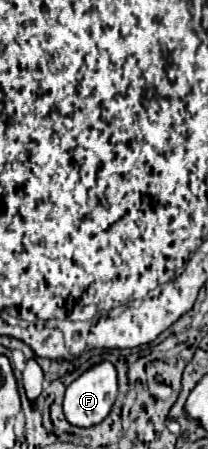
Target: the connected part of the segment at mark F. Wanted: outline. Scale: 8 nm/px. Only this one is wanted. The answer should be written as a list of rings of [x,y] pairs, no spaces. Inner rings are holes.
[[[102,362],[84,372],[66,388],[64,416],[72,426],[90,428],[100,424],[116,400],[116,368]]]

